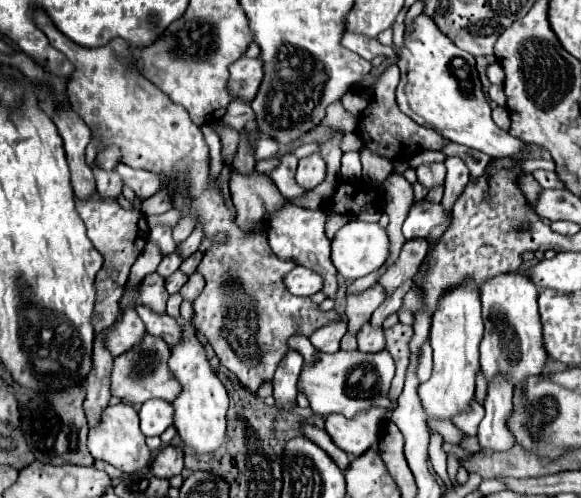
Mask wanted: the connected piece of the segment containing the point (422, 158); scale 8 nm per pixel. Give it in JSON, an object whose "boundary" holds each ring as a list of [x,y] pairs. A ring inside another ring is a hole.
{"boundary":[[[421,150],[415,154],[415,158],[409,160],[409,166],[411,168],[417,168],[421,164],[429,164],[429,162],[443,162],[445,160],[445,154],[443,152],[435,152],[435,150]]]}

